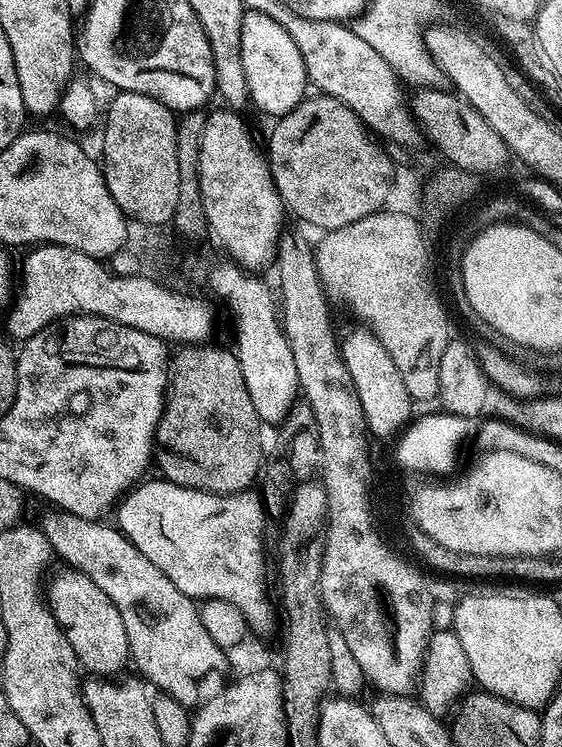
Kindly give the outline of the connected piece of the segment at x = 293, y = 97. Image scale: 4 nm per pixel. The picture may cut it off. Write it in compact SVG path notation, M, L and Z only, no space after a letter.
M245 11L241 30L242 67L246 72L246 83L249 87L249 98L253 105L260 107L271 118L285 116L290 110L300 105L309 91L306 66L294 38L261 12Z

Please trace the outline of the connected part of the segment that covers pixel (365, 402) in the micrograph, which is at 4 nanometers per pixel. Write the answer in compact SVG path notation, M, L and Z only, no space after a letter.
M360 327L345 340L343 337L340 357L346 362L346 370L350 370L352 385L358 394L358 402L362 402L362 414L368 423L369 433L373 437L395 437L413 419L414 401L406 390L406 382L402 382L402 374L398 374L398 366L394 366L394 358L390 358L376 333L367 327Z

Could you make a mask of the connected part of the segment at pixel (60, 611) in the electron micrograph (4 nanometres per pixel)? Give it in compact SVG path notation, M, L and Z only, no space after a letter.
M63 570L52 581L46 584L46 603L48 609L54 614L58 626L66 634L70 646L74 650L77 661L89 668L89 673L95 674L100 678L108 678L116 672L125 663L130 660L128 650L128 639L126 638L126 625L122 622L122 614L118 614L118 606L110 602L110 598L84 572L75 570Z

